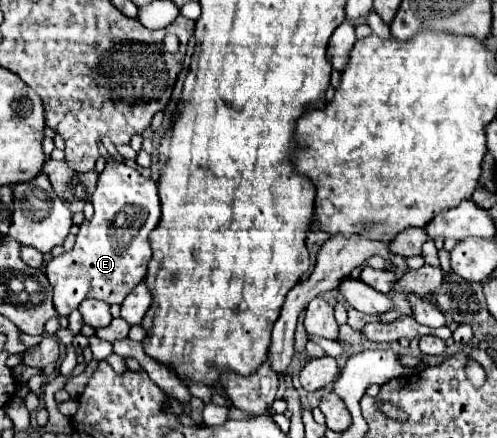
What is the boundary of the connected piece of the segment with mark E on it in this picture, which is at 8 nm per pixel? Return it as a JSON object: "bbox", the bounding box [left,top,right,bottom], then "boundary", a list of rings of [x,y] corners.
{"bbox":[45,157,161,315],"boundary":[[[109,157],[91,201],[95,213],[79,225],[75,247],[59,257],[53,257],[45,267],[59,315],[69,315],[89,297],[101,299],[109,305],[121,303],[127,293],[145,279],[151,259],[149,233],[161,219],[157,181],[145,179],[137,169]]]}

